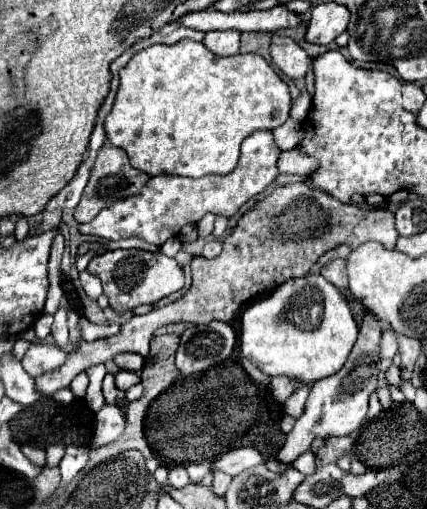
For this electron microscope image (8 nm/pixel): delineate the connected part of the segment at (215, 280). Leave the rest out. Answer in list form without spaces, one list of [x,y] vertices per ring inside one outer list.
[[[287,183],[277,187],[267,199],[263,199],[257,207],[239,219],[233,233],[225,237],[219,257],[195,257],[191,261],[193,285],[179,301],[167,305],[165,309],[153,309],[147,315],[131,317],[125,325],[121,325],[117,335],[81,343],[77,351],[69,353],[65,365],[35,377],[35,389],[41,395],[51,397],[55,391],[67,387],[69,381],[89,365],[105,363],[123,351],[139,353],[145,361],[149,361],[149,341],[153,331],[157,331],[161,325],[177,321],[193,325],[205,325],[215,319],[231,321],[239,309],[257,293],[275,289],[289,279],[305,277],[325,251],[339,245],[349,245],[355,249],[367,241],[379,241],[387,249],[395,249],[397,237],[399,233],[395,229],[395,215],[385,207],[375,209],[345,205],[323,191],[307,187],[305,183]]]

